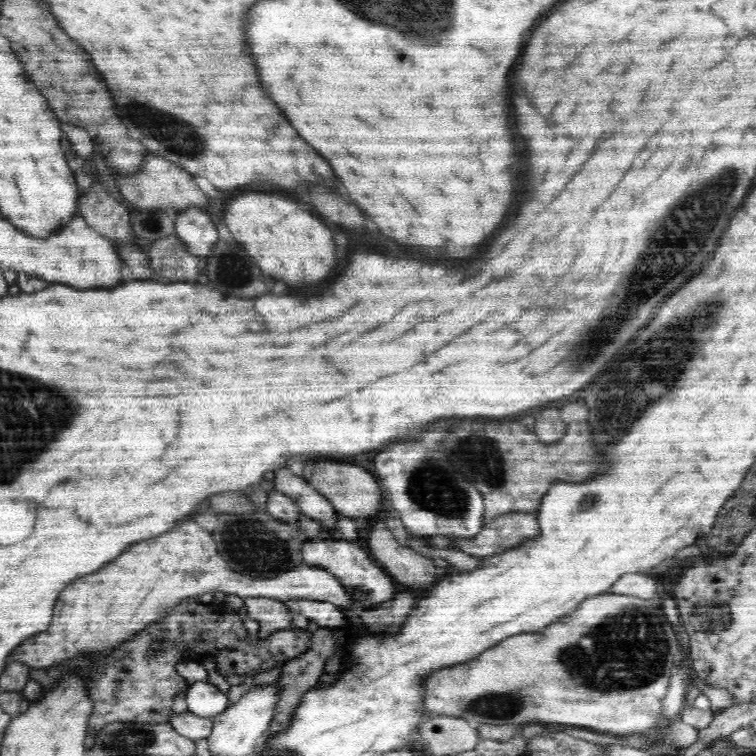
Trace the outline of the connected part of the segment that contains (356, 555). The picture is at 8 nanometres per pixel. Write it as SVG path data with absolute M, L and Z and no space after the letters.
M321 537L312 538L312 540L303 542L301 555L304 565L318 567L333 574L340 585L344 587L351 602L359 610L373 608L376 607L376 604L392 601L392 598L398 594L394 580L382 570L382 566L372 558L371 554L368 554L368 548L362 544L347 541L344 538L336 540Z

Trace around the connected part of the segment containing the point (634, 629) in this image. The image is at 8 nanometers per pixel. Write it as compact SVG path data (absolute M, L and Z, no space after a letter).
M614 593L582 599L571 613L560 617L558 622L546 625L542 632L508 636L506 640L502 640L500 644L482 652L474 660L432 671L424 680L424 712L430 712L430 715L433 716L444 715L464 719L473 729L477 729L481 724L514 724L522 727L536 722L560 722L560 724L576 724L576 726L586 726L586 728L594 728L594 730L604 730L604 732L610 732L614 736L631 734L643 734L647 737L658 736L666 728L666 724L663 724L663 698L666 696L671 681L672 669L682 652L677 631L678 629L668 622L662 606L656 601Z

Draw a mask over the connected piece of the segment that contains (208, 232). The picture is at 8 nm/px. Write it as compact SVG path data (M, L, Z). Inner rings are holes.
M193 206L177 213L175 234L184 242L186 250L199 258L211 256L216 242L222 235L210 216Z

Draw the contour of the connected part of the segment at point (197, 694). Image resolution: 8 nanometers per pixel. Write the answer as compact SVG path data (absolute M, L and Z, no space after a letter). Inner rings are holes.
M208 680L197 681L185 694L187 710L196 716L213 717L224 712L231 702L227 693L220 691Z

